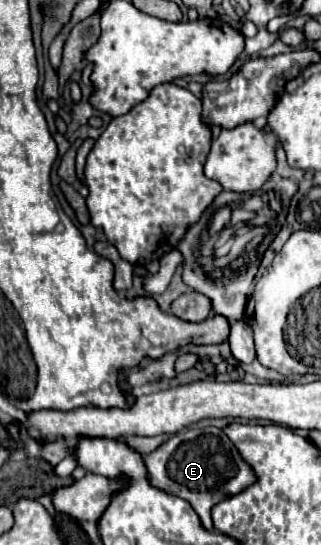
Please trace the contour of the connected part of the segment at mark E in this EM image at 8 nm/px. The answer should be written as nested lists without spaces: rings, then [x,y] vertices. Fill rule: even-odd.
[[[218,427],[182,429],[180,433],[168,437],[158,449],[144,455],[144,461],[150,485],[162,489],[164,493],[186,499],[198,513],[204,529],[212,529],[210,509],[216,503],[232,497],[234,493],[242,493],[242,489],[248,489],[256,481],[254,469],[250,469],[236,445]]]

